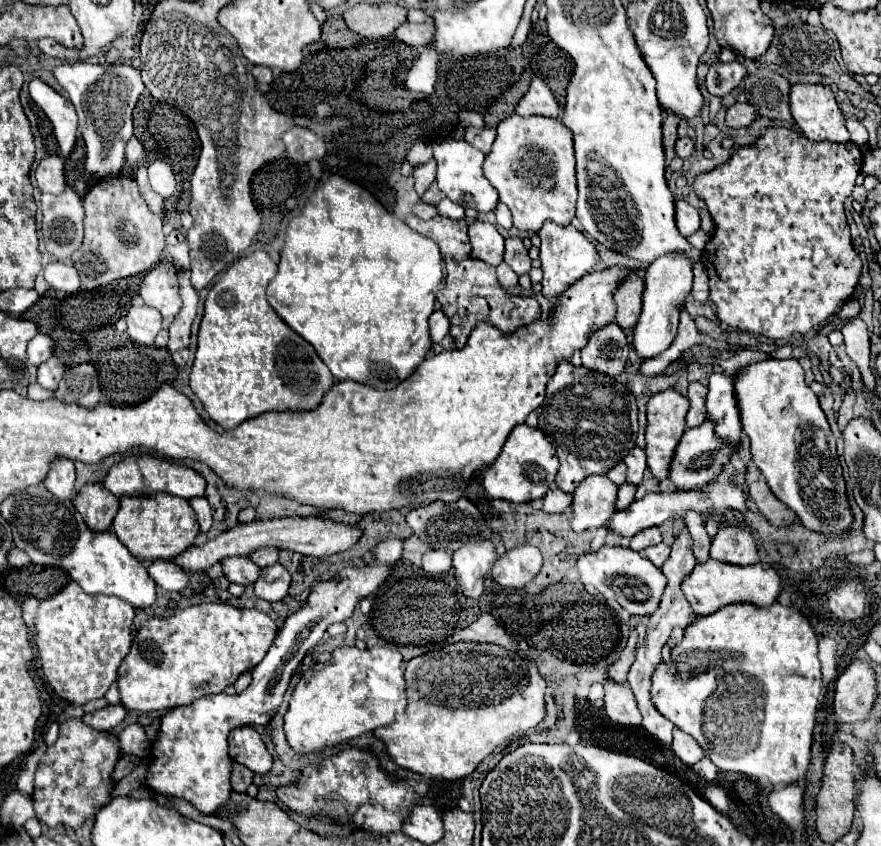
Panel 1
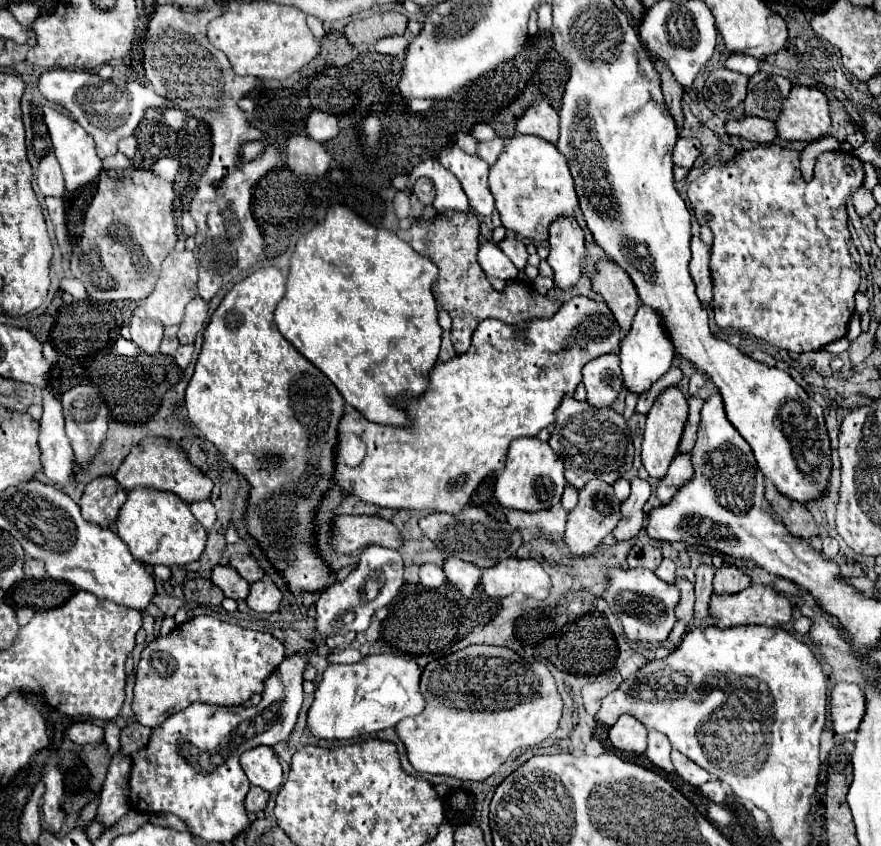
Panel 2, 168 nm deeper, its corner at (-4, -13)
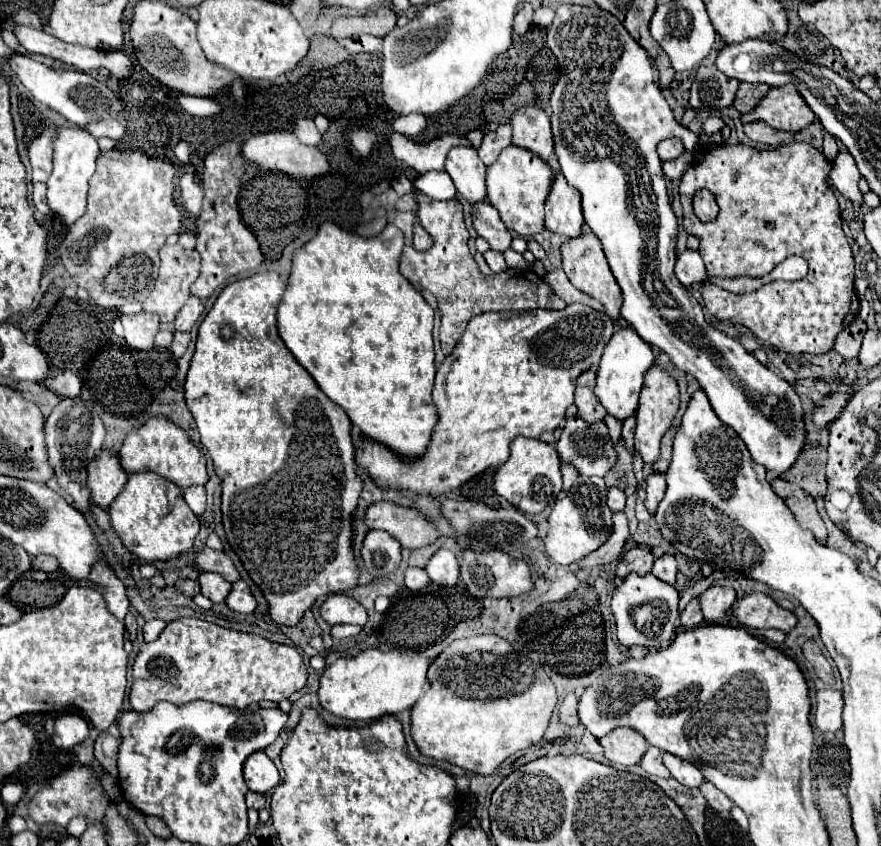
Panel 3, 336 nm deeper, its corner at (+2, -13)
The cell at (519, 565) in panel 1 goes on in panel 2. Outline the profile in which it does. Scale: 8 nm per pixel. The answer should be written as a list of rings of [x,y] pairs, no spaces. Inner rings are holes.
[[[508,557],[508,559],[502,559],[498,565],[490,567],[490,569],[482,569],[482,577],[480,577],[480,583],[486,591],[486,595],[490,597],[496,597],[496,599],[502,599],[502,597],[508,597],[512,593],[522,593],[526,597],[532,597],[532,599],[546,599],[548,593],[550,593],[550,577],[546,575],[546,571],[540,567],[538,561],[534,559],[518,559],[518,557]]]

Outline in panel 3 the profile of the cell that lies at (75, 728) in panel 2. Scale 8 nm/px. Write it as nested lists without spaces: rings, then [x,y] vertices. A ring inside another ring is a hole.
[[[60,715],[56,717],[56,725],[54,725],[54,737],[52,743],[60,749],[72,749],[74,745],[82,743],[90,733],[90,725],[84,717],[80,715]]]

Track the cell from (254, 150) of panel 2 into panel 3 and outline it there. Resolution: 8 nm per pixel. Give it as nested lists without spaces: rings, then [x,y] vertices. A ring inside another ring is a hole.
[[[274,131],[256,133],[248,141],[244,141],[242,155],[244,155],[244,159],[256,163],[258,169],[262,169],[262,171],[286,173],[286,175],[290,175],[294,179],[314,179],[314,177],[320,177],[320,175],[330,171],[330,163],[326,159],[326,155],[316,147],[302,145],[294,137],[292,131],[290,133],[282,133],[282,131],[278,131],[278,133],[274,133]]]

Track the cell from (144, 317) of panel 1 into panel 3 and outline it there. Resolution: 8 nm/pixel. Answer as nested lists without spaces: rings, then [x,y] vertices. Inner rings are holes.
[[[138,313],[122,317],[124,339],[132,349],[152,349],[154,335],[158,333],[158,315],[156,313]]]

